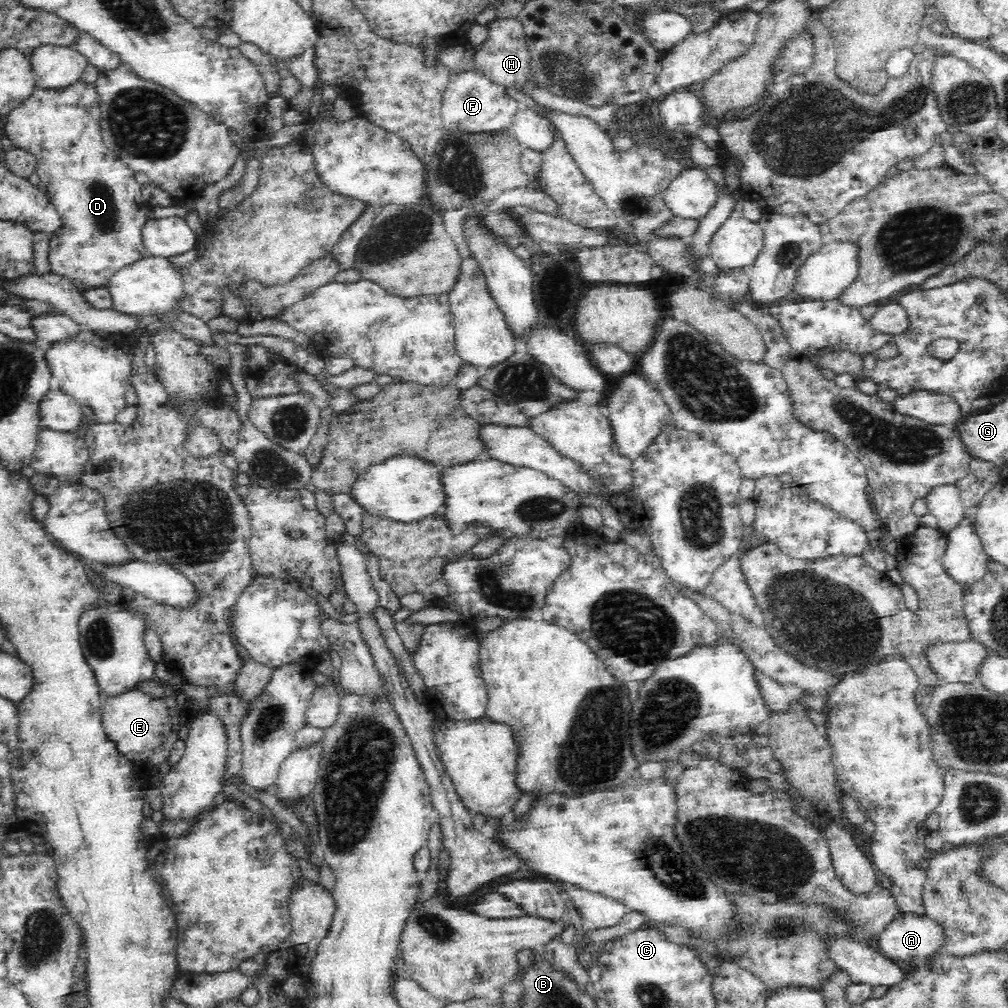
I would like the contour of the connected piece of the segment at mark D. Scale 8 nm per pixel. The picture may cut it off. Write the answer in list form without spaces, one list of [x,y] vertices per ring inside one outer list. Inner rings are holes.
[[[78,79],[69,85],[64,85],[62,88],[38,88],[36,87],[30,96],[23,100],[19,105],[16,105],[8,114],[4,120],[4,130],[7,133],[8,141],[7,145],[16,145],[24,150],[28,150],[36,156],[38,159],[38,175],[41,177],[41,181],[47,186],[47,194],[49,195],[52,205],[55,206],[60,221],[62,222],[60,228],[50,235],[49,248],[47,252],[48,267],[50,272],[56,275],[64,277],[70,283],[72,283],[78,290],[83,292],[91,288],[108,288],[112,278],[126,266],[137,262],[141,258],[150,257],[150,253],[143,242],[142,230],[145,224],[149,220],[150,212],[155,208],[154,205],[144,200],[142,197],[142,185],[134,178],[134,172],[130,170],[124,163],[117,158],[117,154],[110,150],[103,141],[101,132],[101,109],[100,105],[100,93],[98,93],[98,87],[95,82],[82,82]]]

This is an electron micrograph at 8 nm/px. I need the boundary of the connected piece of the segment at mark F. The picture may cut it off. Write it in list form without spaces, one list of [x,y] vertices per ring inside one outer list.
[[[474,70],[450,71],[441,96],[441,117],[448,133],[458,129],[468,132],[490,132],[511,129],[518,108],[516,98],[508,88]]]

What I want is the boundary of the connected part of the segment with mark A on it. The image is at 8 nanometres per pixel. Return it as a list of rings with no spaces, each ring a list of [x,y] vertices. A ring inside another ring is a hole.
[[[903,912],[879,932],[876,948],[905,965],[924,962],[940,943],[941,930],[933,920]]]

